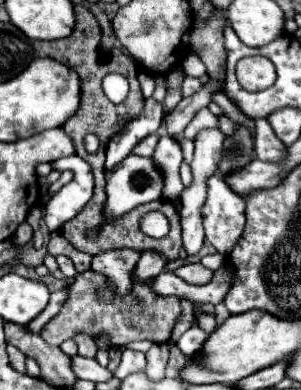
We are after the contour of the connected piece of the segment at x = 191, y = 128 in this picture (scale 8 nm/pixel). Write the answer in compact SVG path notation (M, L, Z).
M208 108L200 110L184 130L184 136L190 140L196 140L196 134L206 128L219 128L218 119Z

